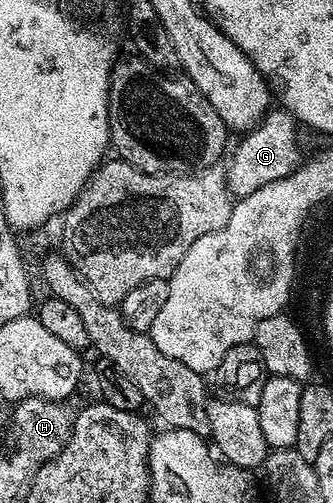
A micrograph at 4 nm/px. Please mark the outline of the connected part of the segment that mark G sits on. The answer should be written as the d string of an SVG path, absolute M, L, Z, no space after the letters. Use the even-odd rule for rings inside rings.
M283 108L269 109L263 122L256 129L243 135L240 147L231 151L227 159L226 185L233 199L239 200L250 196L250 192L258 192L258 188L266 188L266 184L274 184L274 180L282 180L294 173L301 165L300 142L296 139L298 123Z

